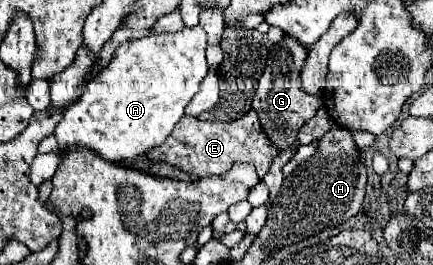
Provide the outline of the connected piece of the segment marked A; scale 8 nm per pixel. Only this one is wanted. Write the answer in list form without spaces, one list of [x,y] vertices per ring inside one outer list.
[[[183,27],[175,35],[147,35],[143,39],[121,43],[107,67],[103,67],[85,87],[85,93],[63,113],[63,119],[55,127],[59,149],[47,155],[37,155],[31,165],[31,181],[39,187],[45,179],[51,179],[57,171],[63,155],[71,147],[87,147],[99,157],[113,163],[133,163],[153,147],[165,143],[177,121],[183,117],[187,103],[199,91],[199,83],[209,73],[205,61],[207,33],[203,27]]]

